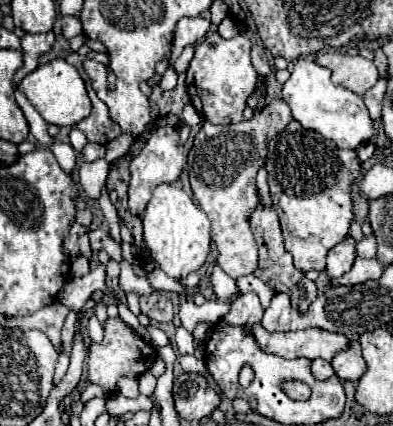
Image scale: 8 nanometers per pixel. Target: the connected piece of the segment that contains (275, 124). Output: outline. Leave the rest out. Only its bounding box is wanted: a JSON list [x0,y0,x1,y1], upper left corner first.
[187,99,291,279]

